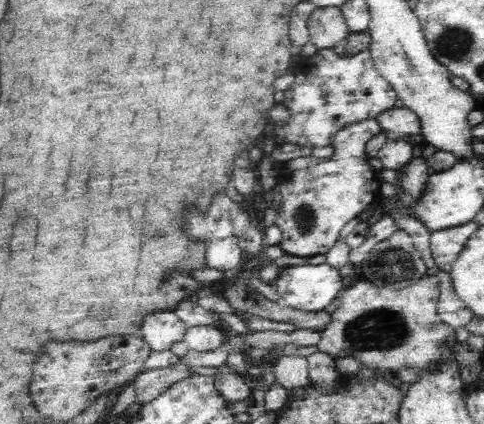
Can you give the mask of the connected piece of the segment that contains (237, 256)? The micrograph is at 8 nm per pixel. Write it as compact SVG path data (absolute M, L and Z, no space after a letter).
M226 237L225 240L206 246L203 265L209 269L219 270L223 275L226 271L240 267L242 255L243 251L237 244L237 240Z

